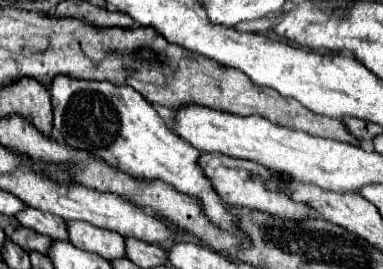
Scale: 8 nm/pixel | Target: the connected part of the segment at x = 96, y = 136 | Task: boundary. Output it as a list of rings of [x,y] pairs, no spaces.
[[[57,76],[51,86],[51,102],[55,110],[55,130],[73,148],[91,152],[97,158],[121,168],[123,172],[143,180],[163,180],[175,186],[179,192],[197,196],[203,202],[203,212],[223,230],[235,232],[235,216],[225,210],[225,204],[211,188],[201,166],[197,164],[199,150],[189,142],[173,134],[171,128],[159,118],[153,106],[131,86],[117,86],[111,82],[75,80],[69,76]]]

